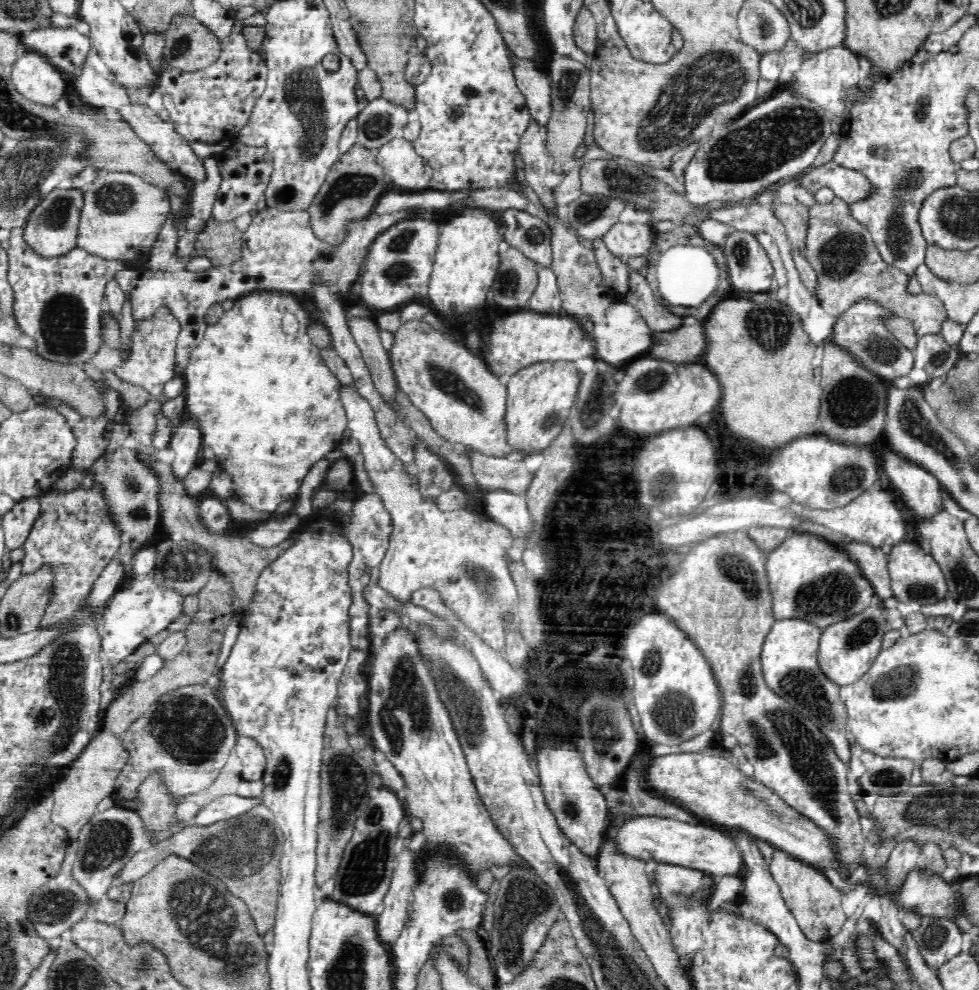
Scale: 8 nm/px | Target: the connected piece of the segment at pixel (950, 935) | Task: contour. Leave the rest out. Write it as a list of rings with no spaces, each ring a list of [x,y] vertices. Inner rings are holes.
[[[932,919],[916,934],[920,955],[934,968],[962,951],[963,932],[952,919]]]

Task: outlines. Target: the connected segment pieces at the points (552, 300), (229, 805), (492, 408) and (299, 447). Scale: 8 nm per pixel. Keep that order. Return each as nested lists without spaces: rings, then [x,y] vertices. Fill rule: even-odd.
[[[539,266],[538,284],[525,309],[537,312],[561,311],[558,279],[551,267]]]
[[[234,794],[234,796],[226,796],[226,798],[218,798],[212,804],[208,804],[206,808],[199,810],[194,818],[194,823],[200,826],[208,826],[218,821],[225,821],[238,817],[238,814],[245,813],[252,806],[260,805],[261,797],[242,798],[242,795]]]
[[[413,319],[402,323],[396,330],[394,346],[387,352],[399,390],[405,393],[412,404],[430,420],[433,430],[442,438],[470,446],[474,452],[485,456],[506,457],[516,452],[510,446],[509,428],[506,427],[508,410],[506,379],[500,379],[490,372],[486,363],[471,353],[462,339],[454,341],[425,321]]]
[[[250,291],[234,300],[230,310],[216,321],[207,326],[203,338],[198,346],[192,350],[187,367],[183,374],[185,380],[186,403],[184,418],[196,420],[202,434],[203,449],[210,448],[218,461],[218,469],[228,472],[232,478],[232,490],[237,492],[237,498],[253,509],[262,512],[274,513],[278,504],[286,499],[294,502],[298,498],[298,490],[302,486],[302,480],[306,473],[318,461],[324,459],[331,451],[338,448],[342,436],[347,430],[347,415],[341,402],[341,388],[343,387],[334,375],[330,367],[322,358],[321,348],[310,340],[309,327],[312,322],[310,314],[304,310],[304,306],[298,302],[298,298],[292,296],[292,292],[282,291]]]

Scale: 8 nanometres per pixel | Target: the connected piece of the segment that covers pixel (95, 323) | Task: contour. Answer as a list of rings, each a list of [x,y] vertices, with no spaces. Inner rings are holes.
[[[15,230],[8,235],[5,243],[6,255],[8,255],[8,281],[14,291],[14,315],[22,329],[22,333],[30,335],[36,341],[38,356],[48,361],[66,363],[68,365],[80,365],[91,363],[94,354],[100,352],[99,338],[101,312],[100,301],[105,294],[107,282],[115,279],[118,271],[128,268],[142,269],[143,263],[122,260],[106,260],[100,256],[88,253],[88,251],[74,247],[70,252],[59,257],[42,257],[38,255],[30,245],[26,245],[26,239],[22,237],[22,230]]]

